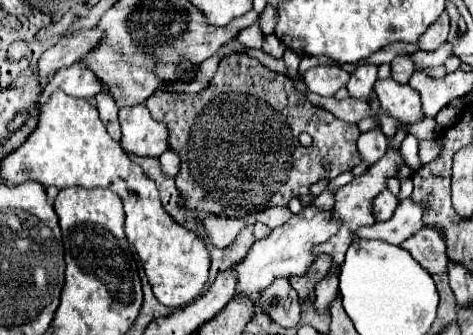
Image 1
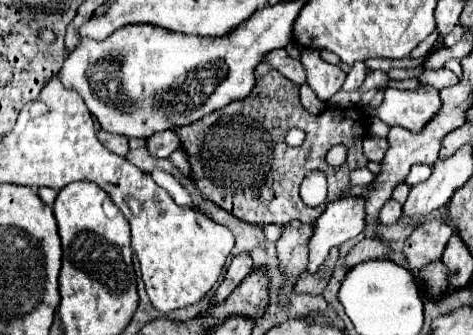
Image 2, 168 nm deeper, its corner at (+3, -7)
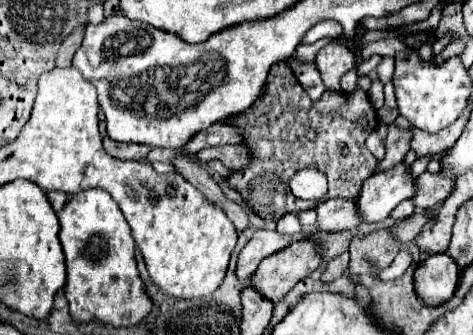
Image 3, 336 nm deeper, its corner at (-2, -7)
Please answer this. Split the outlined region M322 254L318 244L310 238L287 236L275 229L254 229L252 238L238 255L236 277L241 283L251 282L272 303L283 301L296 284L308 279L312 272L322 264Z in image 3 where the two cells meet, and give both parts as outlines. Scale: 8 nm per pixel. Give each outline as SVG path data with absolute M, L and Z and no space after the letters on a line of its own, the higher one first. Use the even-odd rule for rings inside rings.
M254 229L252 238L238 255L236 277L239 277L243 284L249 282L249 278L254 274L264 258L271 256L275 252L280 252L280 250L290 245L293 239L293 237L280 233L275 229Z
M296 237L290 245L280 250L280 252L275 252L264 258L249 278L249 282L272 303L281 302L296 284L310 277L312 272L322 264L322 259L320 248L318 248L316 242L313 242L310 238Z

